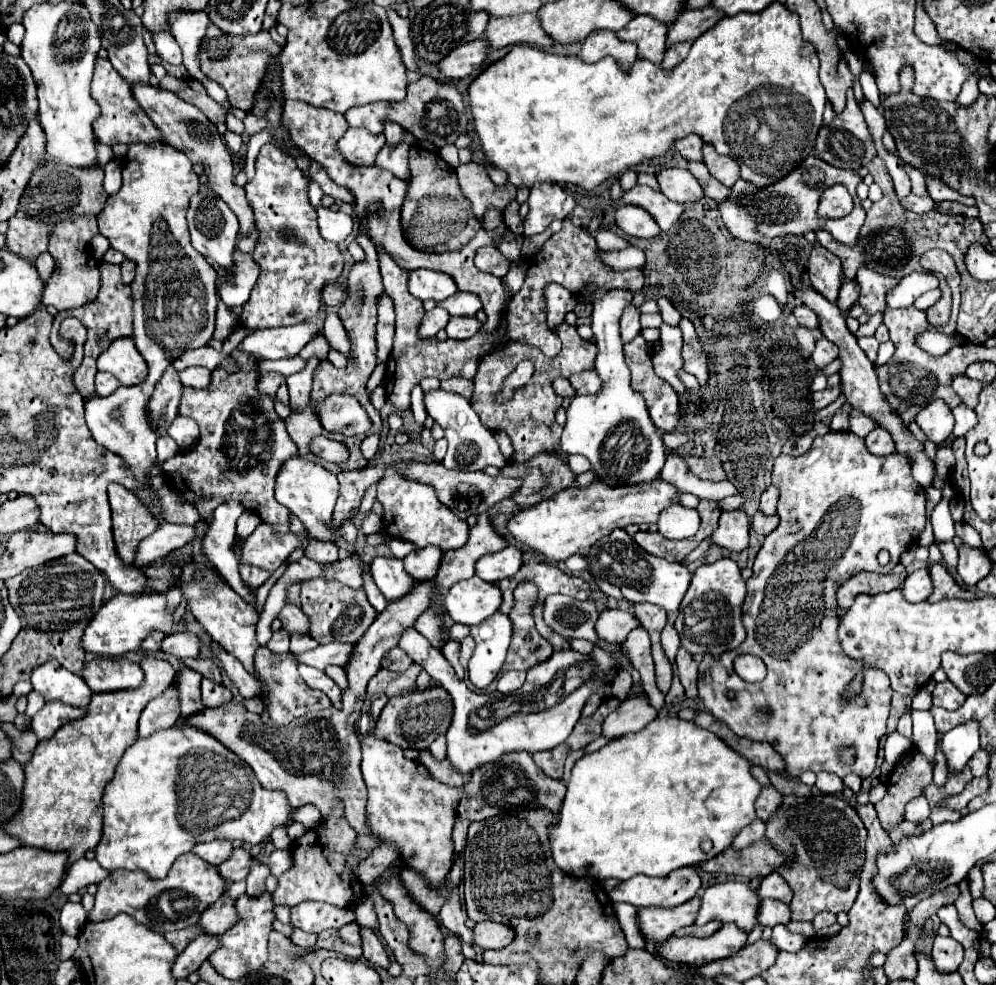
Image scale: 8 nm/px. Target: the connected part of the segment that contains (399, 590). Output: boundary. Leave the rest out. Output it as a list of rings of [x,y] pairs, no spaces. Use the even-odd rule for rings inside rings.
[[[374,557],[372,577],[388,601],[404,597],[414,587],[414,579],[406,573],[402,559],[394,557]]]

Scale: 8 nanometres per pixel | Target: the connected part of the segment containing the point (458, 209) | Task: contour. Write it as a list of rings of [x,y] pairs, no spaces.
[[[420,145],[410,147],[410,181],[402,203],[402,229],[412,247],[430,253],[460,251],[480,229],[470,201],[462,195],[456,171],[434,151]]]

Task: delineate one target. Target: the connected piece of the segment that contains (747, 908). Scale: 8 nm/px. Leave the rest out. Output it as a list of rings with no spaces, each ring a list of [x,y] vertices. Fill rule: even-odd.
[[[726,881],[708,887],[702,895],[702,907],[696,923],[706,925],[708,921],[734,923],[742,931],[750,933],[758,925],[760,895],[748,883]]]

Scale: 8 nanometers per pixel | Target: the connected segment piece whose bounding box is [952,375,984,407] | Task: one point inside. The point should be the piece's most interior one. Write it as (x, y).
(968, 390)

